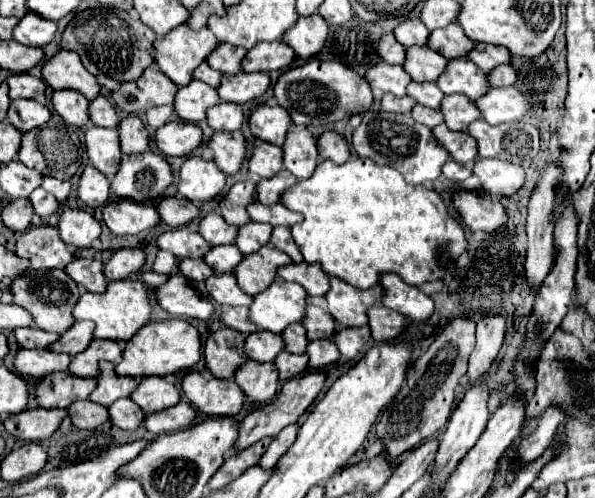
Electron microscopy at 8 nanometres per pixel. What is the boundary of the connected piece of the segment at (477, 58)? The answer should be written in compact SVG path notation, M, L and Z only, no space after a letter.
M476 42L472 52L468 52L468 60L472 60L484 72L490 72L494 66L510 62L510 52L506 48L502 48L502 46Z

